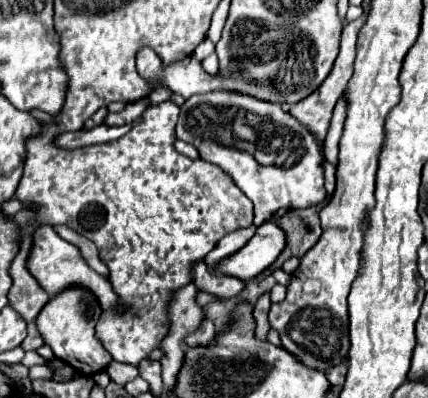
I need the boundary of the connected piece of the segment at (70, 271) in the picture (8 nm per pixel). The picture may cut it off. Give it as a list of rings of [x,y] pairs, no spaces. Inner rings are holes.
[[[41,226],[37,230],[35,242],[33,242],[33,254],[29,254],[29,272],[37,278],[37,282],[41,284],[41,288],[49,296],[55,296],[55,294],[59,294],[59,292],[63,292],[67,288],[79,286],[79,288],[89,290],[99,300],[101,310],[113,308],[113,304],[117,304],[117,296],[115,296],[109,280],[105,276],[93,272],[85,264],[83,256],[77,252],[77,248],[73,248],[73,244],[61,240],[61,236],[57,236],[57,232],[53,232],[51,226]]]

